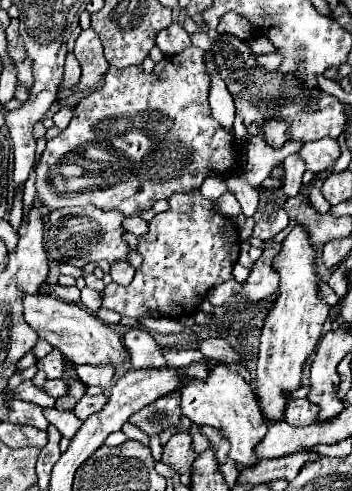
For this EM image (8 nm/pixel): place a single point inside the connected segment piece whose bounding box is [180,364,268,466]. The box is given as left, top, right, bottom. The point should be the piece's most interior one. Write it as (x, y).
(227, 402)

